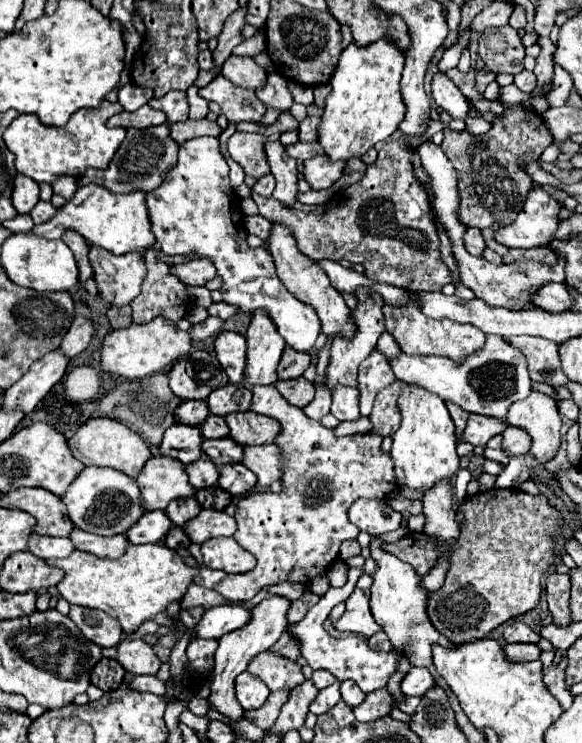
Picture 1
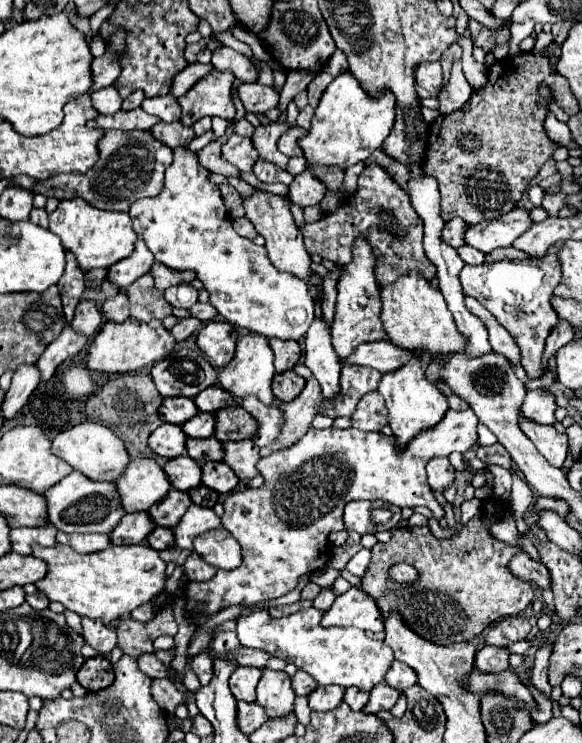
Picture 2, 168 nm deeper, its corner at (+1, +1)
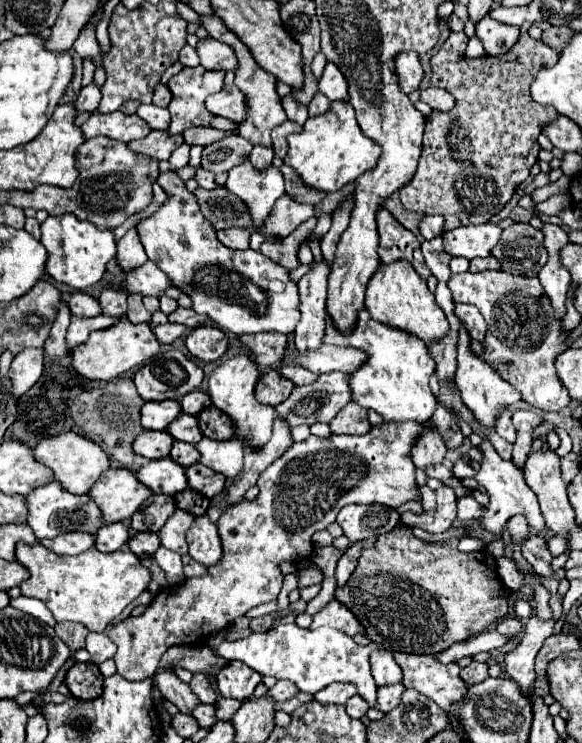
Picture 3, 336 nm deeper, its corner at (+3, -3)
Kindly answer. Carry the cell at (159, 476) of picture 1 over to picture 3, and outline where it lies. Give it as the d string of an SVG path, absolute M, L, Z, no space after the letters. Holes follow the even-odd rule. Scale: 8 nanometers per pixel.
M110 468L92 486L90 496L100 506L106 522L112 524L130 520L146 498L152 496L152 490L138 482L136 472L126 468Z

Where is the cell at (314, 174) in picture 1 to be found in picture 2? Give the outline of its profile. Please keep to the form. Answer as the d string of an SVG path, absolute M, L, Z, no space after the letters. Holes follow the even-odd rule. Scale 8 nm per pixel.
M304 170L302 174L298 174L288 188L290 188L290 192L288 192L290 202L298 204L300 208L320 204L320 200L326 194L324 184L318 182L316 178L312 178L312 174L308 170Z

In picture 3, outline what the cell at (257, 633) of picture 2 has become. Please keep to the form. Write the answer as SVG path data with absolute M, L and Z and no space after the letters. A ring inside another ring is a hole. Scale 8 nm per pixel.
M296 622L278 624L268 632L252 632L240 640L226 640L216 648L216 654L222 654L230 660L240 660L246 666L254 668L262 676L276 676L280 680L292 680L302 692L316 694L326 688L330 682L354 684L362 698L366 698L372 706L376 702L376 684L370 670L370 654L384 652L382 644L370 642L366 646L356 644L348 634L334 628L300 628Z

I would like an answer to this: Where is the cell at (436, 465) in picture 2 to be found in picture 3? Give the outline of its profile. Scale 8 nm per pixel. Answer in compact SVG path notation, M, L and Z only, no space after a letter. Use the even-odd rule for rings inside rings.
M426 434L426 438L422 438L418 446L414 446L414 464L422 472L426 472L426 468L432 464L442 464L444 456L446 456L446 446L442 438L438 438L438 434Z

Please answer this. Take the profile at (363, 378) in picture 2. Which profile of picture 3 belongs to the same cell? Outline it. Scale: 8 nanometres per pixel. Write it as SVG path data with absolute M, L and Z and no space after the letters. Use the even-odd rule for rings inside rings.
M328 372L320 374L320 378L314 384L308 386L296 386L292 394L276 406L276 414L280 418L286 418L290 426L296 424L316 424L316 422L332 422L336 414L352 400L352 388L350 388L350 374L346 372Z

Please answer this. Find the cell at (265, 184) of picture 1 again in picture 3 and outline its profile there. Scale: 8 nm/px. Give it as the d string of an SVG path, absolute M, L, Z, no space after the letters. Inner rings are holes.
M256 146L250 154L250 162L256 170L266 170L272 166L272 158L274 158L274 152L272 148L264 148L264 146Z

